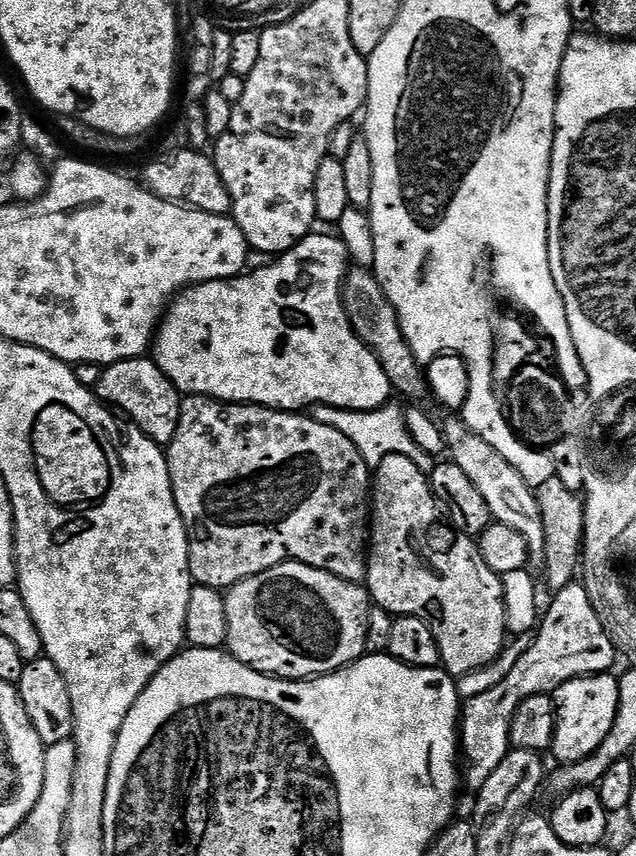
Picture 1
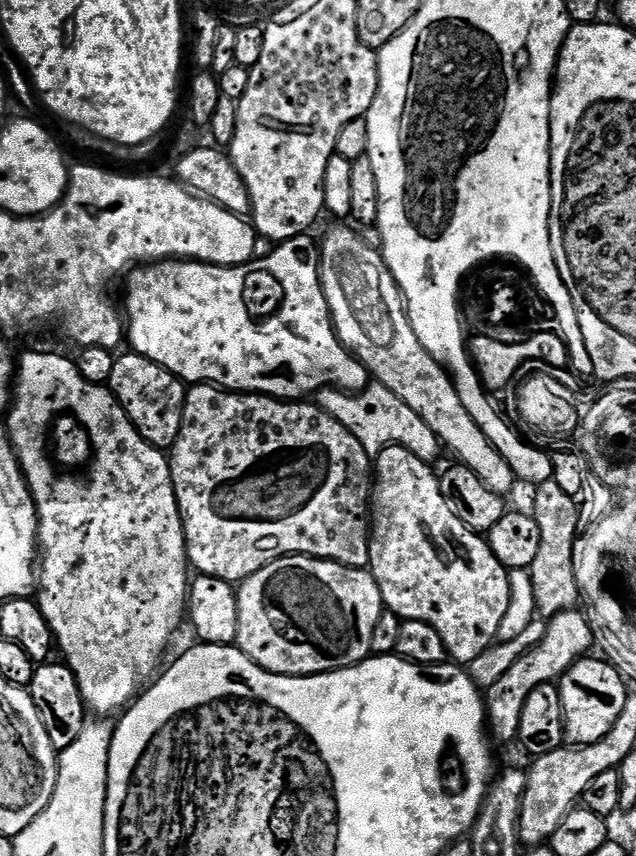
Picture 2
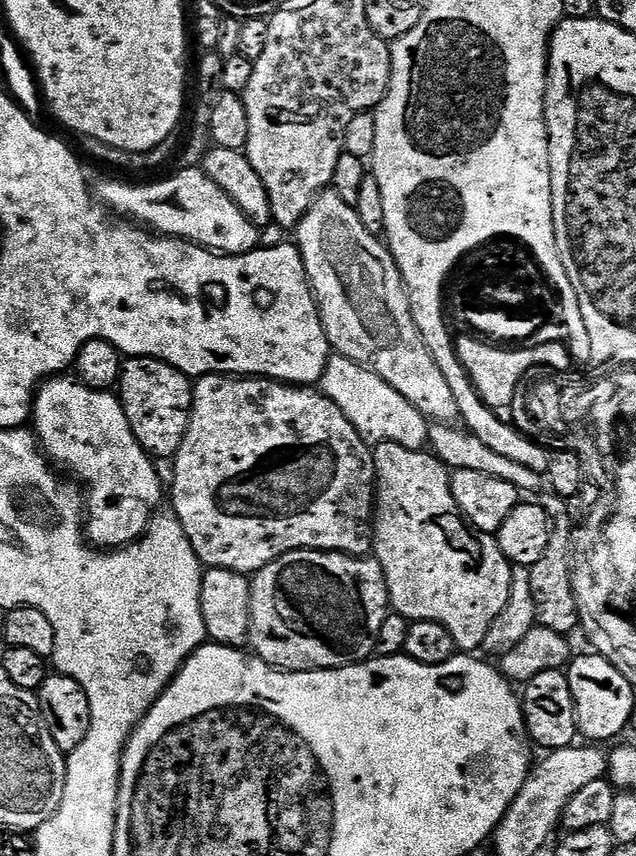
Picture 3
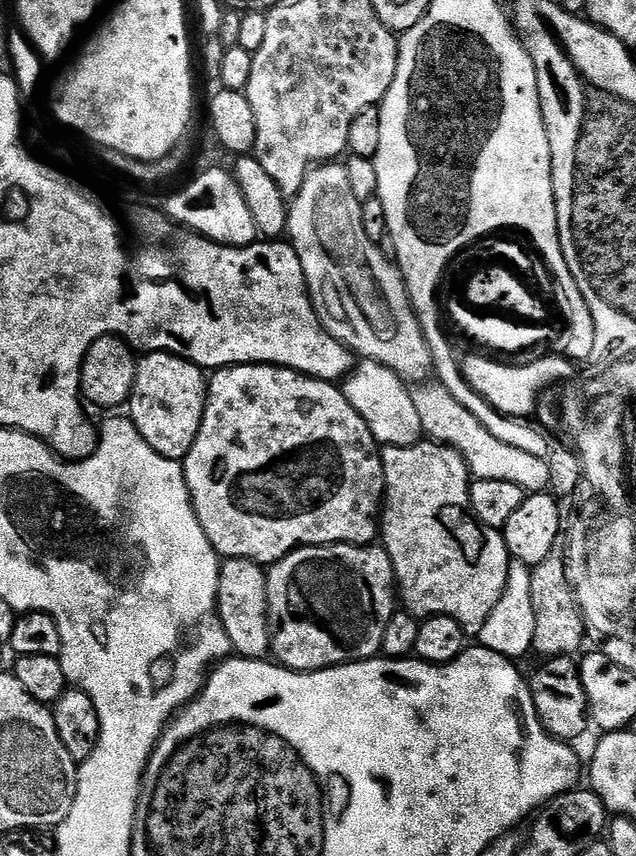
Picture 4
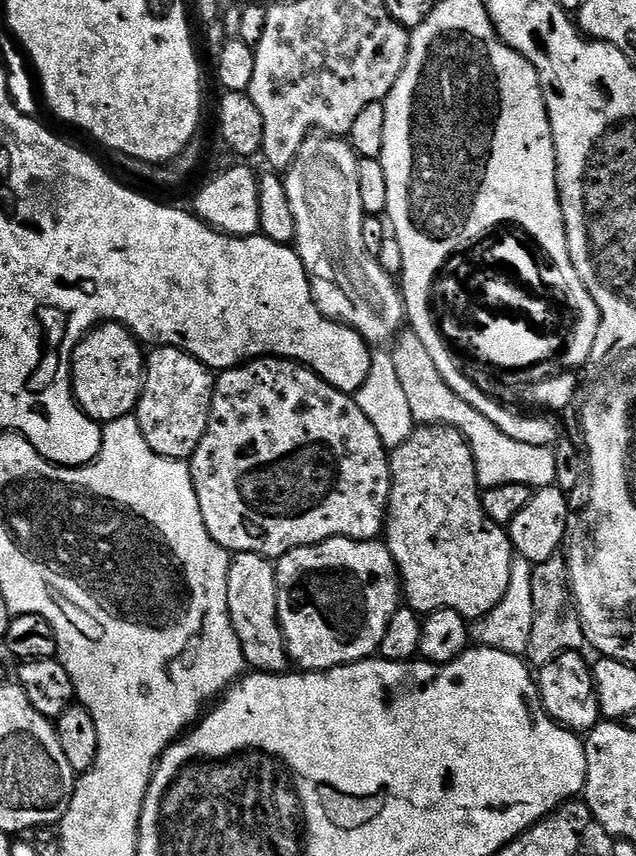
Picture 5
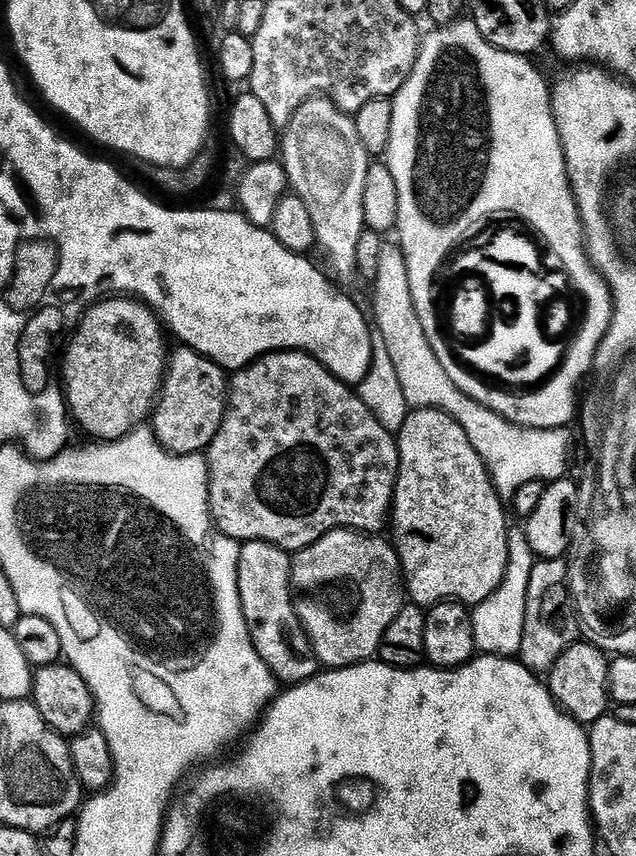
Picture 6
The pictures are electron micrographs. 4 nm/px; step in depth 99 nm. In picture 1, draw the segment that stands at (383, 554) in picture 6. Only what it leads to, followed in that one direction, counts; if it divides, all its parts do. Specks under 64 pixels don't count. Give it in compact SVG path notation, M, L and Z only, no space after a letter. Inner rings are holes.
M296 560L274 566L262 574L254 574L227 589L226 630L227 651L238 662L250 666L267 676L282 680L307 680L326 676L346 668L366 652L368 612L373 603L364 584L346 582L326 570L318 570Z

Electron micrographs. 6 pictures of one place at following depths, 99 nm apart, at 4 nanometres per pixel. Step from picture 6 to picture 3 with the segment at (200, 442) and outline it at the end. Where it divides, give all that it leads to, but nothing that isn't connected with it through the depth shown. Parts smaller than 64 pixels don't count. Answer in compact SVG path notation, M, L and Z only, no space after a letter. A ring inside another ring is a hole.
M133 356L123 361L118 385L120 405L130 422L130 430L149 456L175 457L190 422L193 387L189 377L182 375L165 360L155 360L152 356Z

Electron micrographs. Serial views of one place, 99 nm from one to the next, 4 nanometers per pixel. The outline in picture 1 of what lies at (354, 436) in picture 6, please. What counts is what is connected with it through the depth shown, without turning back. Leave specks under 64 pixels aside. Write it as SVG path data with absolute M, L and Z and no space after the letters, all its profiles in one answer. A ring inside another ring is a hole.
M185 395L180 402L180 421L172 443L167 445L166 455L170 482L174 490L174 502L178 502L178 514L186 525L188 535L188 557L193 581L202 586L227 590L250 578L262 574L274 566L290 560L309 564L318 570L326 570L346 582L364 584L368 578L368 546L370 543L370 466L358 454L358 446L334 430L334 426L322 426L306 414L282 412L279 408L263 408L261 404L229 404L212 400L208 396Z

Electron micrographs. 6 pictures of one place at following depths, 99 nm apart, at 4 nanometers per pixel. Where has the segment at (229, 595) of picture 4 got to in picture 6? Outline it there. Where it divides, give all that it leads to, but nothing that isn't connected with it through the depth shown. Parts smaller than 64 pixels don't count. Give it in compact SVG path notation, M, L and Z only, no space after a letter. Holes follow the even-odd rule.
M245 540L240 545L240 557L238 558L238 594L241 596L242 614L246 618L246 626L250 632L250 638L266 666L272 671L272 675L284 686L295 686L312 679L318 672L318 661L312 655L312 644L308 641L308 635L304 627L300 625L300 619L296 613L296 607L292 605L292 562L289 553L283 548L258 542L257 540Z

